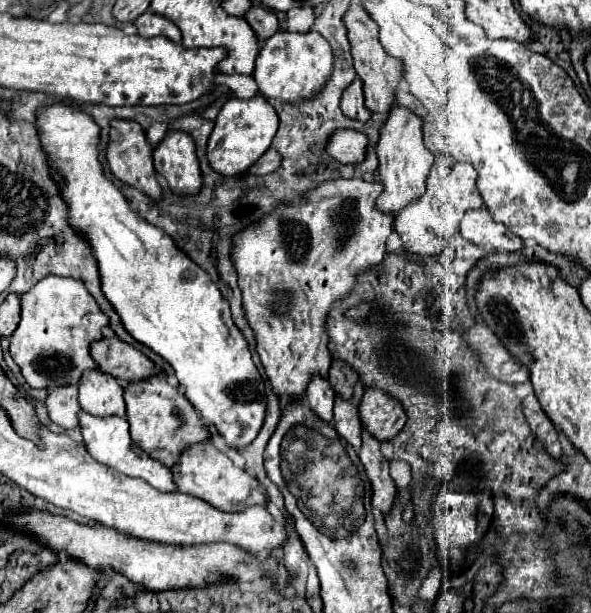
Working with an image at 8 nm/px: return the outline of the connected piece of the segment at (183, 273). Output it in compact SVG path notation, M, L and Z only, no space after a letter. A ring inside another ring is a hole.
M52 103L48 107L40 107L36 111L36 131L40 147L48 157L50 177L60 187L62 199L68 207L68 225L90 241L92 255L100 271L104 297L120 315L122 325L138 343L146 345L172 365L180 385L184 385L186 389L186 397L190 399L190 403L196 407L204 421L216 425L218 433L226 439L230 447L240 449L252 443L262 427L266 411L264 381L262 377L258 379L258 369L252 361L248 341L234 325L228 301L212 283L210 275L200 269L188 255L184 255L184 251L172 241L170 235L144 221L138 211L132 209L122 191L114 187L114 183L104 175L98 147L100 127L88 113L68 103Z

